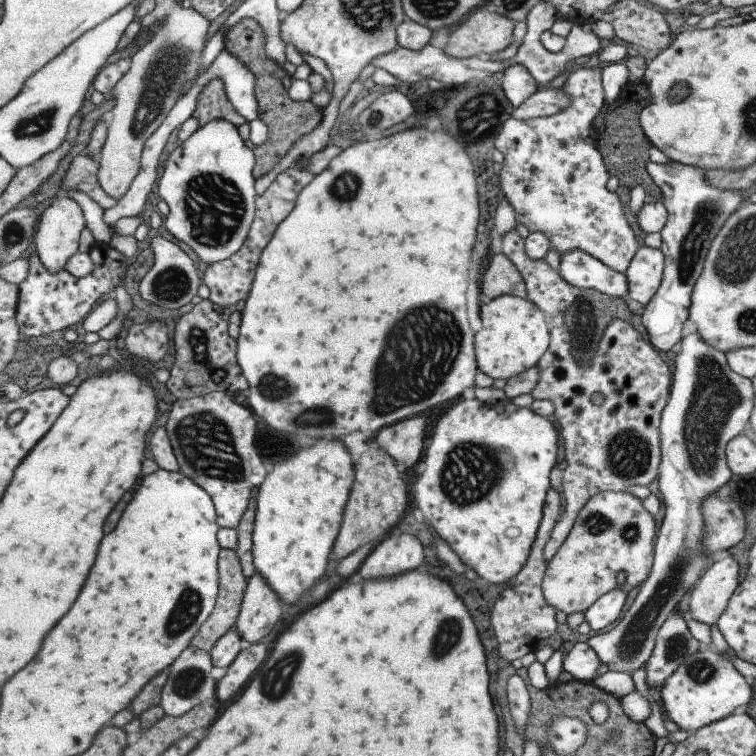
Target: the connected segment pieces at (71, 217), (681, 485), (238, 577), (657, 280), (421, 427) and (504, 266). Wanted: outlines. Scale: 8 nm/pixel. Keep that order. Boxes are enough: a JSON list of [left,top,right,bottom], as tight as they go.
[[34,192,88,272],[587,332,754,675],[191,549,248,652],[627,246,666,306],[373,418,425,468],[479,252,528,300]]

